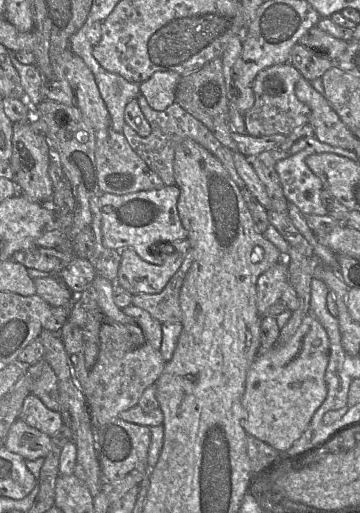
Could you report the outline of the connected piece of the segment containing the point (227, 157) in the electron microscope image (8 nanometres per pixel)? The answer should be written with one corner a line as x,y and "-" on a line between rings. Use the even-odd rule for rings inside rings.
140,94
137,99
144,117
151,126
151,133
148,136
142,137
127,123
125,123
123,127
123,134
131,148
145,161
149,168
161,178
164,185
171,186
176,184
174,177
175,149
184,139
191,139
203,146
219,159
240,189
246,187
244,180
240,177
236,170
233,160
233,152
223,146
202,122
185,111
176,102
172,103
163,111
156,111
150,107
145,96

